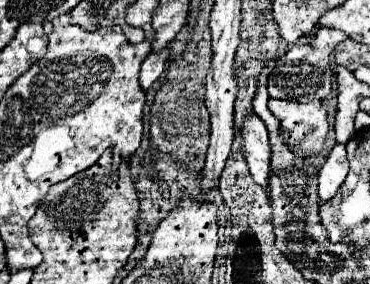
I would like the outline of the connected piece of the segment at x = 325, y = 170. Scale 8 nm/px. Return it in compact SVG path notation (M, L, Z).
M335 144L327 162L323 164L323 168L319 170L319 176L317 176L319 178L319 198L323 202L331 200L337 194L347 172L349 172L349 162L347 162L345 144Z

